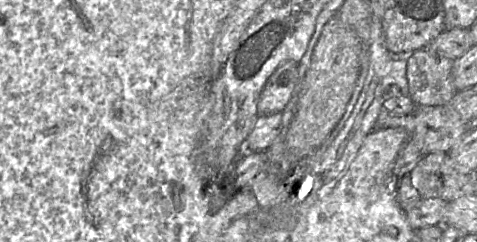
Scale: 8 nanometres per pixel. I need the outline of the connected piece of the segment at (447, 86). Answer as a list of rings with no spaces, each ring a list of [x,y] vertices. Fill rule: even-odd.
[[[427,49],[413,52],[412,55],[407,58],[407,95],[419,106],[447,105],[458,92],[453,82],[452,66],[452,59],[436,56]]]

